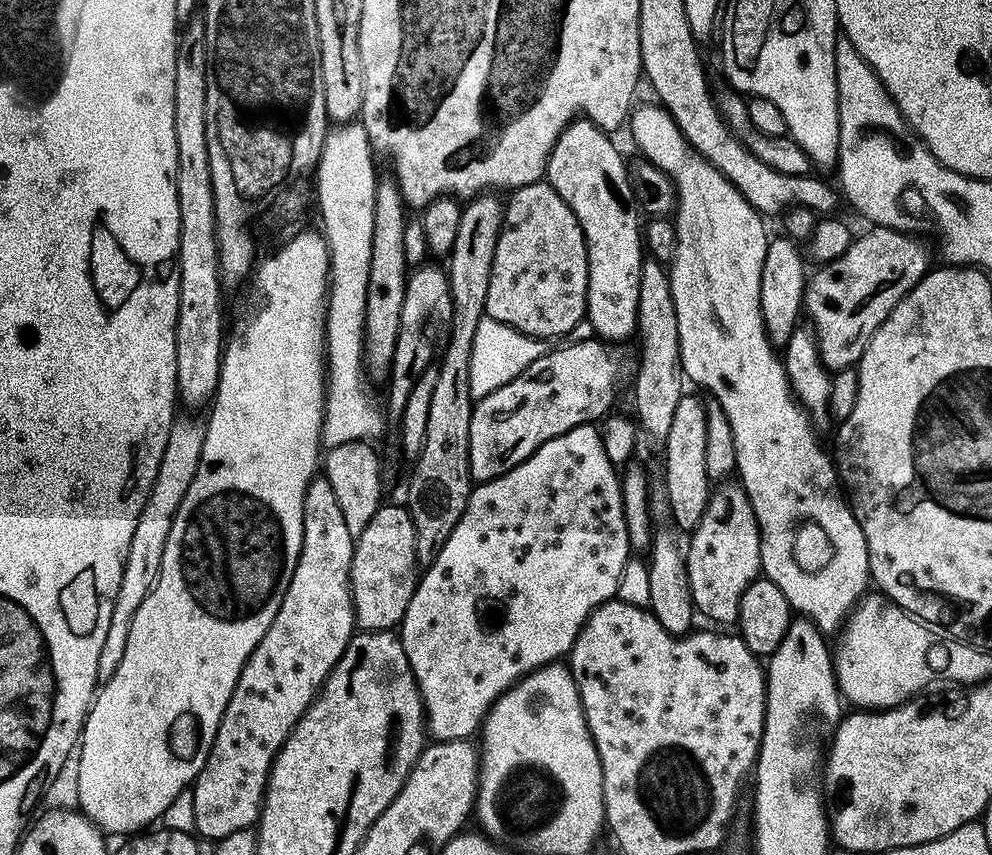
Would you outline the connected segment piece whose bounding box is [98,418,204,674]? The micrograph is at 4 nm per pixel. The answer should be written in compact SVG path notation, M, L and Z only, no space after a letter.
M173 419L170 438L166 442L166 454L162 454L162 466L158 466L158 478L154 478L154 486L146 498L146 506L138 518L138 526L134 526L134 538L130 538L130 550L126 554L126 562L122 570L122 586L118 586L118 598L114 602L114 614L110 614L110 630L106 630L106 642L102 642L102 654L98 654L98 670L101 674L111 674L118 670L118 662L122 662L122 654L126 654L126 637L130 634L130 622L148 596L148 591L156 585L156 575L162 566L162 550L166 550L166 538L170 535L170 526L174 522L174 514L178 506L182 506L182 498L186 498L186 490L190 490L190 482L194 482L194 474L198 470L198 462L204 445L204 428L190 420Z

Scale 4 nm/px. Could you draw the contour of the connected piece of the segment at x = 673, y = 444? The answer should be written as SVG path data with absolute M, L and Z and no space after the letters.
M685 394L680 397L678 410L674 410L674 422L670 434L662 442L664 448L664 489L668 495L670 520L691 534L698 526L706 510L710 495L710 481L706 474L706 438L708 437L708 410L705 401L696 396Z

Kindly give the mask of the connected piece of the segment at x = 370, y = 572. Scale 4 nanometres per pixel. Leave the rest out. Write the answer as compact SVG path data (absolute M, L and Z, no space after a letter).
M385 503L370 518L366 530L355 537L352 549L352 565L350 566L350 582L352 583L352 601L356 611L356 623L361 629L370 632L392 630L399 625L406 614L406 606L410 606L410 598L418 583L418 565L416 562L416 535L414 522L410 518L407 507Z

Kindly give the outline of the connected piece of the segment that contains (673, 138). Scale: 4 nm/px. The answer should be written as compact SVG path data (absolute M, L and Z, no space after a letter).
M651 102L645 108L637 107L631 113L630 125L632 124L632 136L640 147L639 155L649 160L658 170L662 170L676 186L676 206L674 209L674 223L676 225L676 256L670 265L670 279L672 282L672 297L674 298L674 310L678 318L678 342L680 343L680 366L683 375L689 381L692 380L700 388L705 388L711 399L717 400L730 422L730 430L734 430L734 454L736 455L736 471L739 483L742 485L752 509L756 515L756 524L760 528L760 567L763 575L782 590L782 594L788 599L788 604L793 613L807 618L816 623L816 627L825 634L839 633L842 625L847 621L851 611L860 603L862 597L869 591L870 577L868 575L868 547L866 538L862 534L862 526L858 526L856 515L852 513L851 503L846 499L842 491L841 481L838 479L838 468L830 457L824 453L816 432L812 429L813 421L807 412L800 407L792 388L788 384L788 375L784 369L784 361L778 355L777 349L768 340L767 330L764 328L762 310L759 306L759 283L762 277L763 259L770 241L770 233L764 229L765 221L761 213L750 206L744 197L730 181L715 168L707 158L701 156L695 148L689 144L682 130L674 122L674 118L667 109L659 103Z

